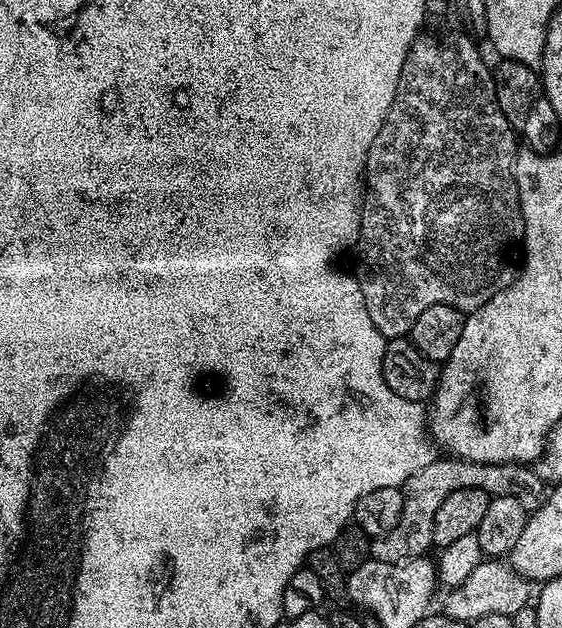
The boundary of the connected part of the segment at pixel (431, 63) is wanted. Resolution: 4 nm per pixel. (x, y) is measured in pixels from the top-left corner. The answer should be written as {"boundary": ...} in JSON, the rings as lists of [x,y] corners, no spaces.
{"boundary":[[[457,35],[450,43],[441,44],[437,44],[433,39],[418,37],[407,53],[407,61],[403,61],[403,73],[399,77],[395,101],[387,113],[383,129],[379,129],[379,137],[375,137],[371,145],[363,176],[367,191],[373,194],[373,199],[364,200],[363,210],[359,215],[361,252],[357,255],[355,274],[363,289],[371,321],[386,340],[392,341],[408,336],[416,318],[431,305],[453,306],[455,310],[468,313],[491,301],[495,293],[507,289],[517,278],[519,256],[525,242],[525,222],[517,182],[513,176],[513,164],[517,162],[519,154],[517,139],[513,135],[516,135],[515,128],[509,124],[507,117],[503,117],[499,109],[499,101],[495,97],[493,71],[485,64],[480,49],[465,35]]]}

